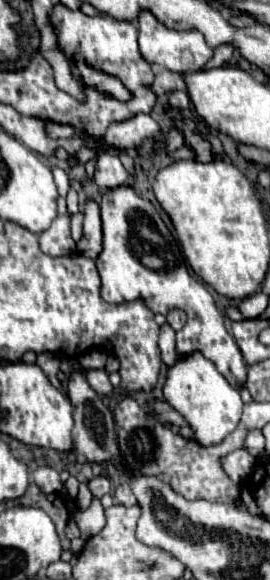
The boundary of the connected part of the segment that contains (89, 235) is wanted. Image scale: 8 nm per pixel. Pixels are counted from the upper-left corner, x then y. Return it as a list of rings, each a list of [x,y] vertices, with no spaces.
[[[88,200],[84,208],[84,236],[78,242],[78,250],[88,258],[98,258],[98,254],[102,252],[100,206],[94,200]]]

